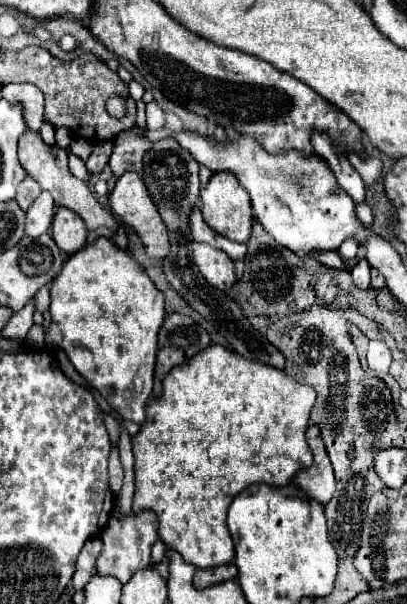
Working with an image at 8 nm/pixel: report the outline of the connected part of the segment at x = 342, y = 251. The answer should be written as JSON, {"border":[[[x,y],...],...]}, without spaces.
{"border":[[[348,238],[337,251],[339,251],[339,255],[343,257],[343,259],[353,259],[359,249],[359,245],[355,238]]]}

